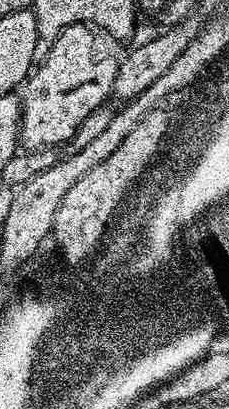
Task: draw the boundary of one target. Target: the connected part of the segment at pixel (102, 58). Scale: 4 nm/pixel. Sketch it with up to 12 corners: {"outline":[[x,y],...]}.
{"outline":[[85,23],[82,63],[43,58],[20,95],[20,143],[68,142],[114,90],[119,40]]}

